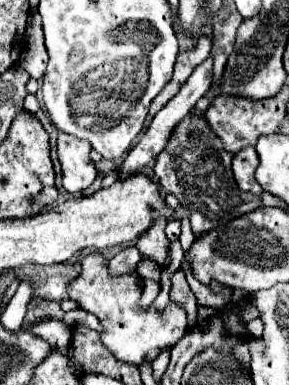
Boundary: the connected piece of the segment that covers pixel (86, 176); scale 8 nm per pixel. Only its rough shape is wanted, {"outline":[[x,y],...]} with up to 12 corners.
{"outline":[[58,134],[62,186],[76,194],[98,176],[92,146]]}

